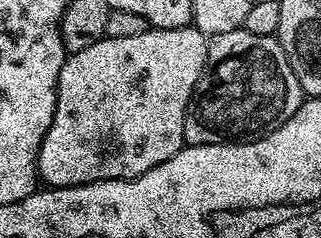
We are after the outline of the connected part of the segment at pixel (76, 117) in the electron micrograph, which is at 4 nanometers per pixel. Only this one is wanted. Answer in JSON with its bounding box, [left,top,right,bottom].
[38,25,208,188]

